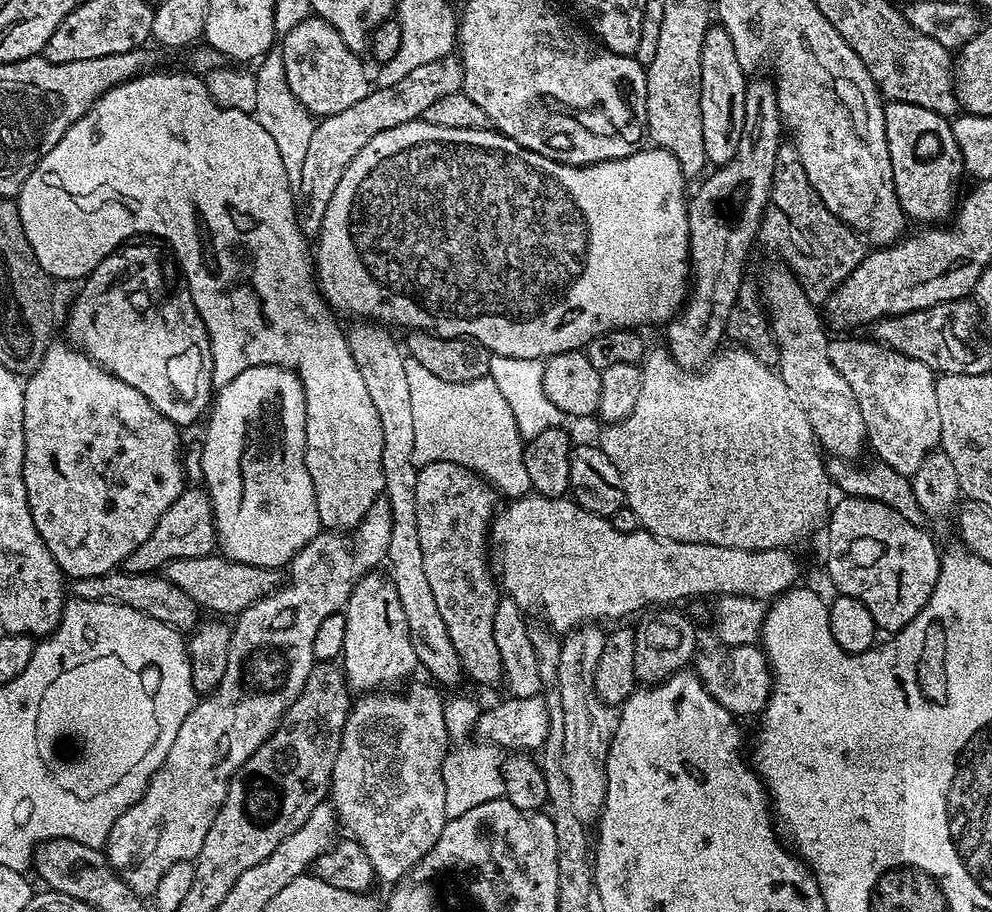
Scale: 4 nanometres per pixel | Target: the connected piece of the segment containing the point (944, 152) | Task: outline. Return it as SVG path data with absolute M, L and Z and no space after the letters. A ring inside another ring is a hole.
M897 100L885 103L884 110L890 166L894 170L894 190L898 194L898 202L905 217L909 221L947 221L958 207L956 191L960 188L960 176L965 175L964 159L958 150L951 123L945 117L934 114L934 110ZM927 136L930 143L936 144L936 153L925 160L919 160L916 157L916 143Z

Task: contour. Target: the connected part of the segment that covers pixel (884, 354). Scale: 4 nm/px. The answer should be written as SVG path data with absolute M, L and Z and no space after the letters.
M871 338L865 340L829 339L828 353L830 362L846 378L850 390L854 390L854 398L860 403L864 421L870 426L870 448L877 452L879 463L894 466L898 474L912 477L922 466L922 462L940 447L942 422L938 419L938 394L936 393L937 377L932 368L906 354L898 354L898 350L887 348L885 344L877 344Z

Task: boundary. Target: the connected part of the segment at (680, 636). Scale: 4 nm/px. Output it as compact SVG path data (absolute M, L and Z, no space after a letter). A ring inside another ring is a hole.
M656 606L645 611L640 621L635 621L634 674L641 685L651 686L669 680L675 672L691 665L697 655L696 628L691 618L676 608L679 607Z

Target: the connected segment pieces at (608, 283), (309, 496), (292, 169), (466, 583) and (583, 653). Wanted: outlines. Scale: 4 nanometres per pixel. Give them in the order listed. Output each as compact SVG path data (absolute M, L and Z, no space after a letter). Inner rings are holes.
M422 118L411 120L402 126L394 126L394 130L374 134L374 138L362 146L354 162L346 166L346 174L342 174L334 198L330 198L326 218L322 218L320 235L314 244L314 267L320 295L337 313L357 312L360 318L384 326L397 324L403 330L432 332L436 336L462 336L481 344L494 356L544 360L563 352L578 352L587 349L598 334L619 328L636 330L641 327L639 324L663 325L683 308L690 291L688 200L686 192L684 196L684 183L686 177L682 166L678 166L678 158L664 148L648 146L626 158L580 167L560 164L526 150L488 126L482 130L454 130L450 126L434 126Z
M263 364L242 370L238 378L226 382L215 393L207 413L208 429L204 432L204 449L200 452L200 472L204 475L202 481L210 502L216 523L216 543L219 551L230 560L246 562L250 566L266 566L267 568L283 569L291 565L292 560L302 550L302 546L309 544L322 531L318 518L318 502L314 498L314 482L310 482L310 470L306 470L304 461L304 447L306 446L306 398L300 377L290 368L279 368L273 364Z
M272 50L260 65L255 65L254 71L258 82L258 99L254 113L256 121L260 123L262 130L268 131L270 139L278 146L278 155L282 158L282 166L286 169L289 184L299 186L302 182L302 161L306 159L308 144L314 135L317 121L312 113L306 111L294 98L286 82L286 66L279 51Z
M430 462L417 474L419 545L435 605L446 622L463 675L480 684L499 685L504 667L494 642L498 584L486 555L490 548L490 525L498 511L496 496L497 489L483 476L454 462Z
M584 626L563 637L558 662L558 690L562 694L562 719L566 735L562 741L562 770L570 782L570 800L578 822L591 825L604 808L606 774L604 759L612 741L614 720L608 717L609 705L596 697L594 670L598 670L598 657L606 635L600 626Z

